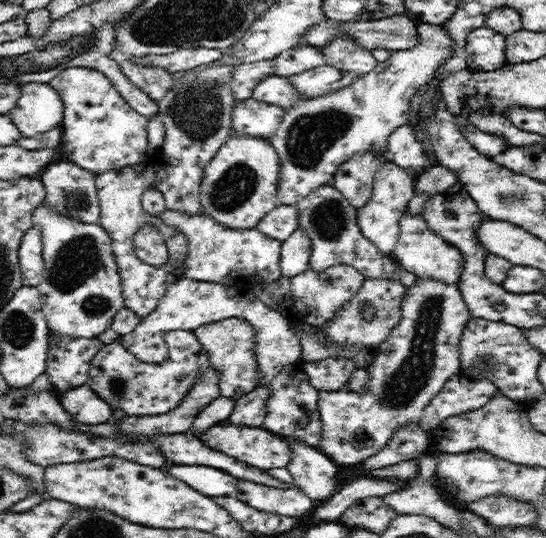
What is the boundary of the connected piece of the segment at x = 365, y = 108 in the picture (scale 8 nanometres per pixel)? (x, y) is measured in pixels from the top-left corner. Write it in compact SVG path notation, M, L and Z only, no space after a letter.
M420 23L418 27L421 42L413 50L394 51L388 61L378 62L349 88L343 88L326 97L321 96L319 99L307 99L301 107L285 112L280 127L268 138L279 159L276 188L279 205L298 203L316 188L333 182L337 170L351 159L351 156L365 156L369 152L383 154L388 151L389 136L400 127L408 125L417 90L431 78L440 62L450 53L450 40L440 30L440 25Z

